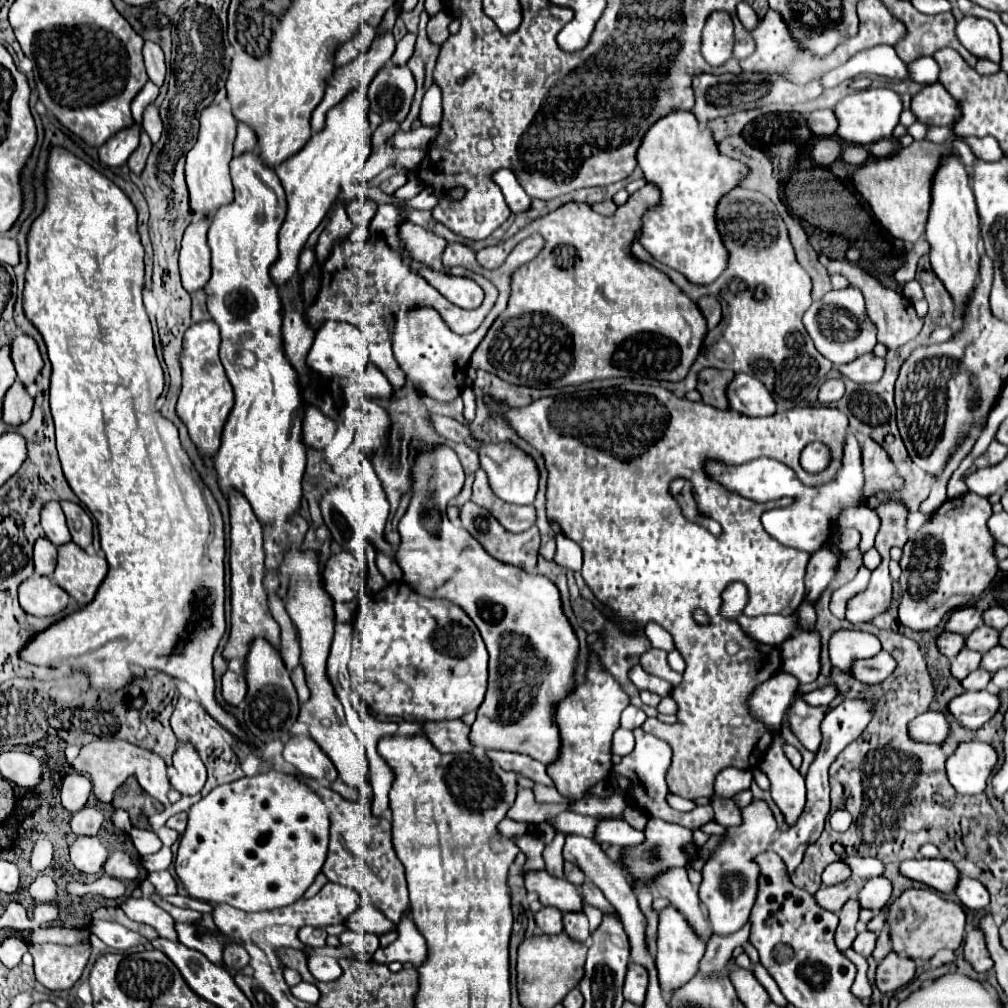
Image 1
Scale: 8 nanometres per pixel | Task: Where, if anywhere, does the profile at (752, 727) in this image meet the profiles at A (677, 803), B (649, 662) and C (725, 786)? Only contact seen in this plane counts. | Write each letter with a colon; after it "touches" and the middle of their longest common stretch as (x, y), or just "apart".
A: touches (680, 796)
B: touches (680, 682)
C: touches (726, 768)

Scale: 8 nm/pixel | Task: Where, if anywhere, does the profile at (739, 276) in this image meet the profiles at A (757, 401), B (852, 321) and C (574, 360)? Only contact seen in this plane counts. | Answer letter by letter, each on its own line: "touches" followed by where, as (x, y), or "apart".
A: touches (762, 383)
B: touches (812, 340)
C: touches (700, 348)

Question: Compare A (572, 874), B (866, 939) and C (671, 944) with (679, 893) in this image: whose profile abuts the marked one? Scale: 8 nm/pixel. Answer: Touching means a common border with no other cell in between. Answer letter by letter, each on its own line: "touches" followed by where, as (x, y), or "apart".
A: apart
B: apart
C: touches (688, 922)

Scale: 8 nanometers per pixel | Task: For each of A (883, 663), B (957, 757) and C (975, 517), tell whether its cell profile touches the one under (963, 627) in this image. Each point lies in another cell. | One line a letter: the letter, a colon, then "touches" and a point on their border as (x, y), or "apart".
A: apart
B: apart
C: touches (959, 607)

